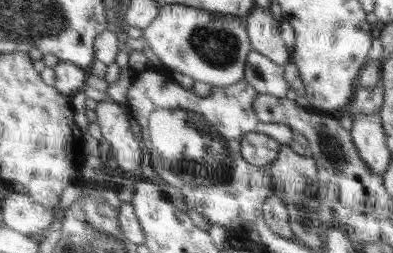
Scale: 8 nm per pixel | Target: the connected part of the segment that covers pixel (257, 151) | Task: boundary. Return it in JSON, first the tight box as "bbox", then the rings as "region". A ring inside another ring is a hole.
{"bbox":[241,133,282,166],"region":[[[249,133],[241,139],[241,157],[254,166],[266,166],[276,157],[282,145],[263,133]]]}

